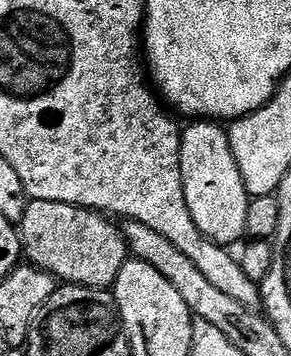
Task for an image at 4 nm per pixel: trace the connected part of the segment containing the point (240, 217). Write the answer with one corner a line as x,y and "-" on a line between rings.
193,121
181,133
181,172
183,173
183,193
187,197
187,209
191,209
191,217
195,225
212,243
230,245
246,238
247,209
251,196
243,185
243,177
239,173
239,165
235,165
235,153
231,153
229,132
217,121

